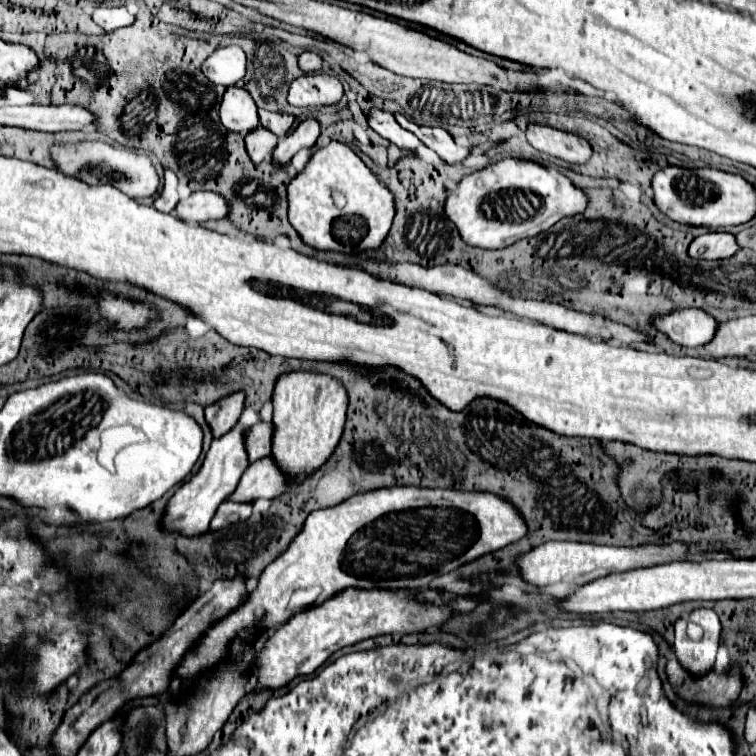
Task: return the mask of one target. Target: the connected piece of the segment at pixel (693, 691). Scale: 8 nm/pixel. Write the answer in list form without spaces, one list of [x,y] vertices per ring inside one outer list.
[[[677,658],[669,660],[667,674],[669,674],[669,682],[683,700],[699,702],[699,704],[727,706],[739,698],[745,686],[745,678],[737,668],[729,668],[721,672],[713,668],[703,676],[695,676],[695,674],[687,674],[687,670],[681,666]]]

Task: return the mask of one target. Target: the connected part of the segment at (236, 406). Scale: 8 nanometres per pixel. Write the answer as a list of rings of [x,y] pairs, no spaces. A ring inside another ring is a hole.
[[[239,390],[239,392],[231,392],[231,394],[219,398],[217,402],[213,402],[205,408],[205,418],[207,418],[207,424],[211,426],[215,438],[225,434],[227,430],[231,430],[237,424],[239,416],[243,412],[243,404],[245,404],[245,392]]]

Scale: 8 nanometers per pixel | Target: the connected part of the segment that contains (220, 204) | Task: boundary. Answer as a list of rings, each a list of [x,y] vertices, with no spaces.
[[[193,192],[189,198],[179,200],[175,216],[187,224],[203,224],[207,220],[217,220],[227,214],[225,200],[213,192]]]

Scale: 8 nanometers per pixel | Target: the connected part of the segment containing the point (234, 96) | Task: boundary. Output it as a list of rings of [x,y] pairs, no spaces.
[[[237,86],[227,88],[219,114],[221,114],[221,124],[235,134],[245,136],[245,134],[257,130],[257,126],[259,126],[257,106],[255,106],[253,98],[249,98],[249,94],[245,94],[245,90],[241,90]]]

